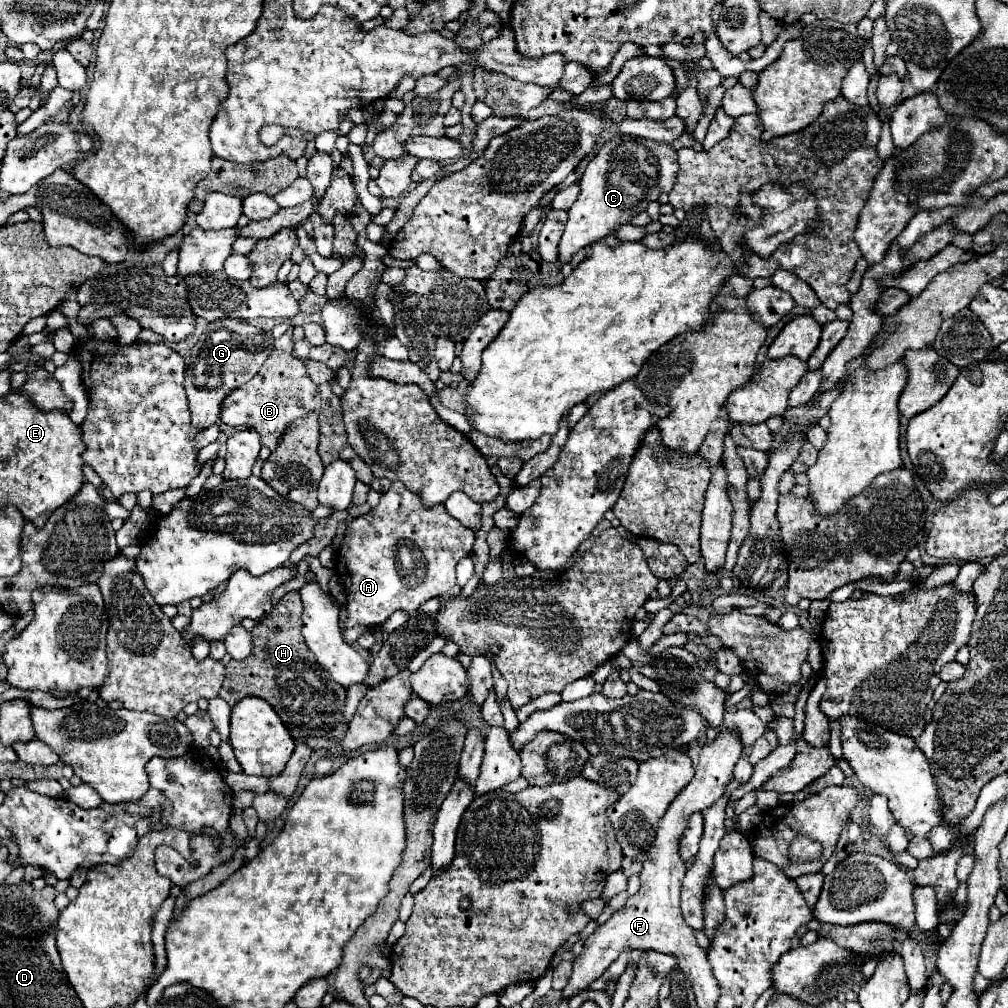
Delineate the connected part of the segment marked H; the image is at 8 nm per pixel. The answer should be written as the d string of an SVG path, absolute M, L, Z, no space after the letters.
M289 591L269 615L263 617L263 623L255 625L253 635L253 655L245 661L229 661L225 665L227 675L219 697L233 707L245 697L265 699L287 725L295 741L303 741L311 735L333 737L339 729L343 735L343 707L347 689L341 687L331 675L319 667L315 655L303 641L301 635L301 611L303 603L299 591Z

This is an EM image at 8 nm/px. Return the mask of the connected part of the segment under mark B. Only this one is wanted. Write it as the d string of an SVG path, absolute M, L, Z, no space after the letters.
M287 331L281 339L275 339L275 347L269 359L265 361L265 365L261 367L261 371L249 383L237 387L237 391L231 391L225 397L225 403L221 403L221 421L233 427L241 427L241 425L253 427L261 435L261 443L273 451L279 445L283 431L295 419L305 417L311 411L315 411L321 423L319 455L321 455L323 465L329 465L335 459L343 459L351 463L353 471L357 473L357 479L369 485L373 473L369 471L369 465L363 459L359 459L359 455L347 443L339 397L331 391L329 385L315 385L309 379L309 373L305 371L305 363L295 359L291 351L293 351L293 341L291 341L291 333Z

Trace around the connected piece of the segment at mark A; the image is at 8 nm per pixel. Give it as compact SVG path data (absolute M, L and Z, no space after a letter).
M393 481L391 489L389 489L389 491L385 491L385 493L381 495L381 501L379 501L379 505L377 505L375 509L371 509L367 515L361 515L361 517L357 517L357 519L353 519L353 521L349 523L347 533L345 533L345 539L343 539L341 547L337 549L335 573L337 573L337 577L343 581L345 591L347 591L347 623L345 623L345 625L347 625L347 627L355 627L355 625L377 627L377 625L383 625L383 623L389 619L389 615L391 615L391 613L395 613L395 611L415 613L415 611L417 611L417 607L419 607L419 605L423 605L425 601L429 601L429 599L433 599L433 597L445 597L445 595L449 595L449 593L453 591L453 587L457 585L457 583L455 583L455 565L459 563L459 559L463 559L463 557L471 555L473 543L475 543L475 533L473 533L471 529L463 527L457 519L453 519L453 517L445 511L445 505L437 505L437 507L427 509L427 507L423 507L423 505L421 505L421 499L419 499L415 493L411 493L411 491L409 491L403 483Z

